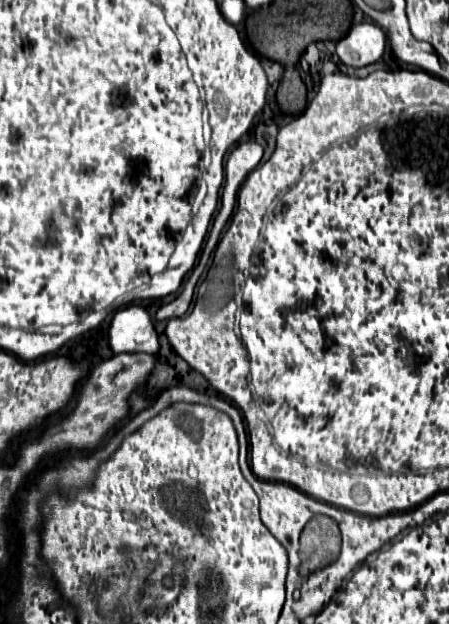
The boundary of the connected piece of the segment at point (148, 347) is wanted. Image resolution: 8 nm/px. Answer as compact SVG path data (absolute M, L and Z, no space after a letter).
M129 306L119 310L113 316L111 328L109 328L109 346L115 354L121 352L151 352L157 354L159 352L159 336L155 330L155 324L149 316L149 312L143 306Z

